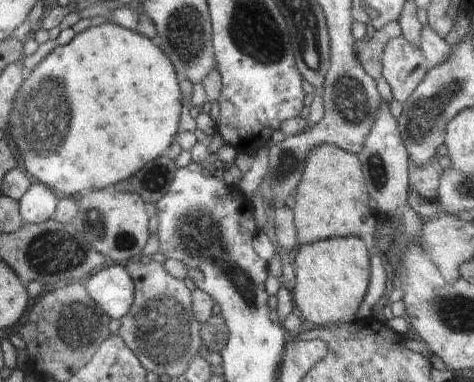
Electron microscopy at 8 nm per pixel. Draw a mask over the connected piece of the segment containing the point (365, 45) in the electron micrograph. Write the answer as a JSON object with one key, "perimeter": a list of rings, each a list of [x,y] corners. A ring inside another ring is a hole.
{"perimeter":[[[399,21],[388,22],[383,29],[375,31],[375,35],[369,41],[357,39],[354,49],[357,60],[361,63],[363,70],[372,78],[377,79],[382,75],[382,52],[388,40],[402,34]]]}

